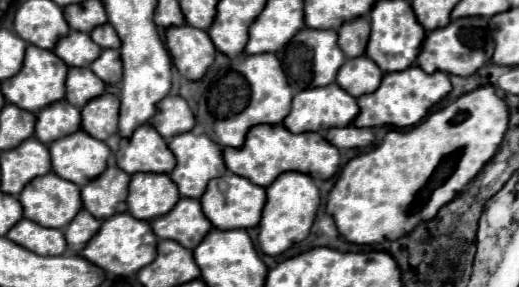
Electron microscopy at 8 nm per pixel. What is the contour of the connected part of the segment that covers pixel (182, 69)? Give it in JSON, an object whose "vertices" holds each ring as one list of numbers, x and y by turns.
{"vertices":[[191,25,169,27,165,31,165,47,177,71,191,81,201,79,215,59,215,47,207,31]]}

